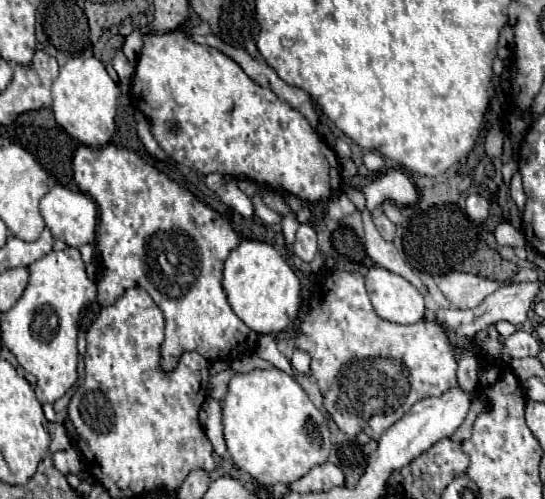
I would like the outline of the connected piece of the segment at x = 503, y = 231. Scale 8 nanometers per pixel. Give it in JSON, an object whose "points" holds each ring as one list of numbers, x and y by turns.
{"points":[[507,221,499,223,493,235,495,235,495,239,497,239,499,245,511,245,511,247,523,247,523,249,527,247,525,237,521,235,521,231,515,229,515,227,513,227,511,223,507,223]]}

